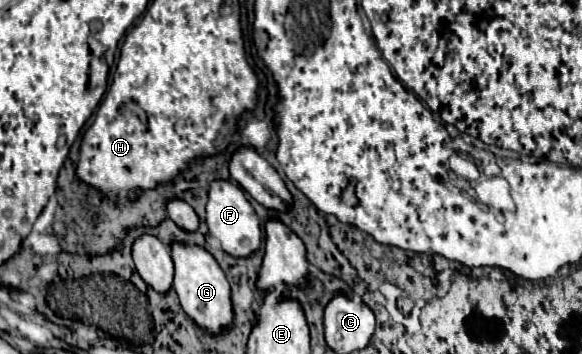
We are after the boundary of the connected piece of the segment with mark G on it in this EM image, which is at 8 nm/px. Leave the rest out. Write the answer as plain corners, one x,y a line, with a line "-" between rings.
174,240
170,244
170,254
174,260
174,290
180,298
184,312
208,334
216,336
232,324
232,302
230,284
210,252
196,244
184,244

